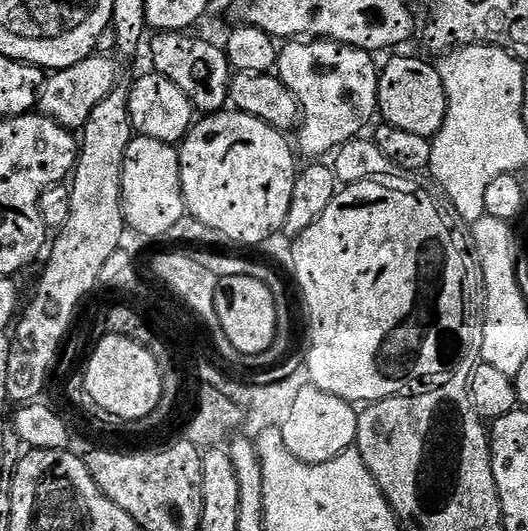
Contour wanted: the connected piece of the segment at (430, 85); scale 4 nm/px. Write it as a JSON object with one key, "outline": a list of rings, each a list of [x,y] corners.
{"outline":[[[397,56],[383,64],[377,77],[377,112],[384,123],[399,130],[407,130],[407,134],[419,134],[430,138],[437,135],[448,112],[448,98],[436,67],[425,60],[416,60],[413,56]]]}

